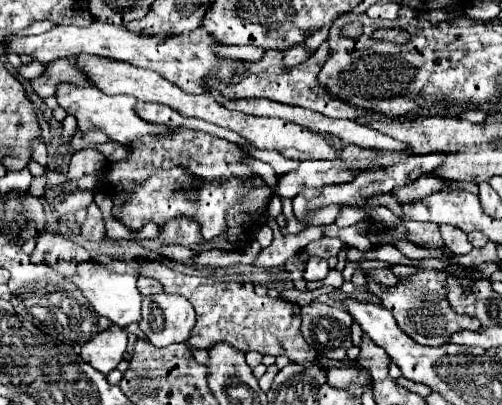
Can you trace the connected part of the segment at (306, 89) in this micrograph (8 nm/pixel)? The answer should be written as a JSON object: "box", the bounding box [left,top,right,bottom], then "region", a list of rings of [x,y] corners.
{"box":[203,43,365,119],"region":[[[323,43],[305,63],[295,65],[291,69],[283,69],[283,63],[281,63],[283,53],[270,49],[265,51],[265,55],[259,61],[245,61],[247,67],[245,67],[245,73],[239,83],[225,83],[215,73],[209,73],[203,81],[209,87],[209,91],[217,91],[219,95],[223,95],[227,99],[261,99],[263,97],[263,99],[271,99],[277,103],[297,105],[297,107],[305,107],[311,111],[319,111],[329,117],[355,119],[357,115],[363,115],[365,111],[355,111],[355,107],[347,107],[345,103],[339,103],[333,95],[329,95],[323,87],[317,85],[317,73],[327,59],[327,51],[329,51],[329,47]]]}

